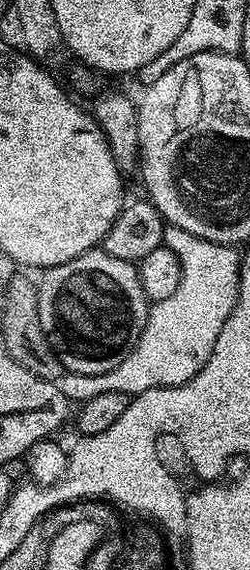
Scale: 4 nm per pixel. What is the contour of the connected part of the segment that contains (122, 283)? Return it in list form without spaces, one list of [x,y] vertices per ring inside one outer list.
[[[97,247],[64,265],[47,268],[41,275],[42,281],[40,279],[37,286],[41,328],[60,357],[63,368],[85,375],[111,371],[134,348],[149,315],[150,302],[140,285],[137,266]]]

